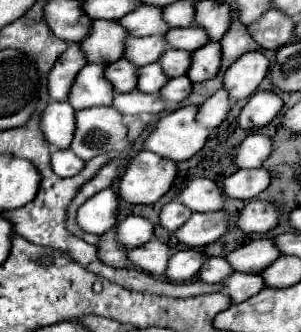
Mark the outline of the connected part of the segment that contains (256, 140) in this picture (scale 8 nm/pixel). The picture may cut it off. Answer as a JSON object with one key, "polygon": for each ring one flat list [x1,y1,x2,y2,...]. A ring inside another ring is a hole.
{"polygon":[[250,133,238,147,234,155,234,163,238,169,256,169,262,167,264,159,272,153,270,137,262,133]]}

